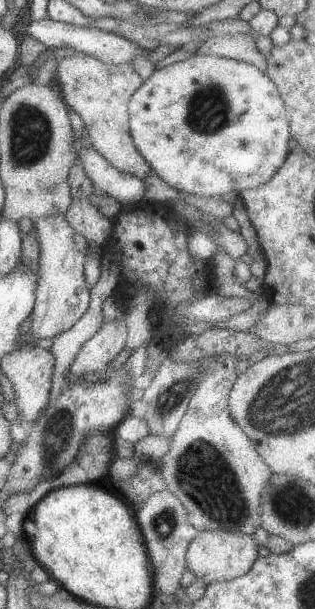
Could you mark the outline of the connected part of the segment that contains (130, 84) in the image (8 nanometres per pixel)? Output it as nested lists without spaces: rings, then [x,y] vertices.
[[[74,51],[56,64],[56,78],[61,87],[59,96],[83,121],[85,132],[95,149],[119,172],[143,180],[151,172],[147,161],[133,144],[128,127],[128,100],[144,81],[133,69],[131,62],[106,63],[93,55]]]

